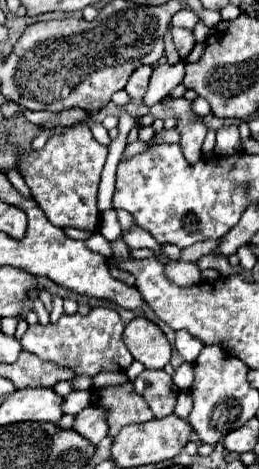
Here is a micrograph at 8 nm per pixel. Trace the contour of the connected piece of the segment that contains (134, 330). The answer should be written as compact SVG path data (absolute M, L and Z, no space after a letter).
M145 315L135 317L123 331L123 342L133 359L141 361L145 369L163 369L171 357L171 345L157 323Z

